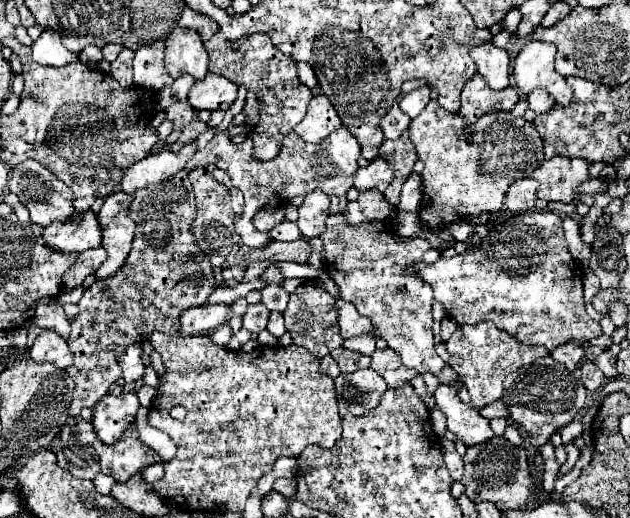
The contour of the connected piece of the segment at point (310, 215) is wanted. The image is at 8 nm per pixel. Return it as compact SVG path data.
M315 189L305 195L305 201L299 207L299 219L297 219L299 231L305 237L319 237L325 231L329 205L331 205L331 199L321 189Z

